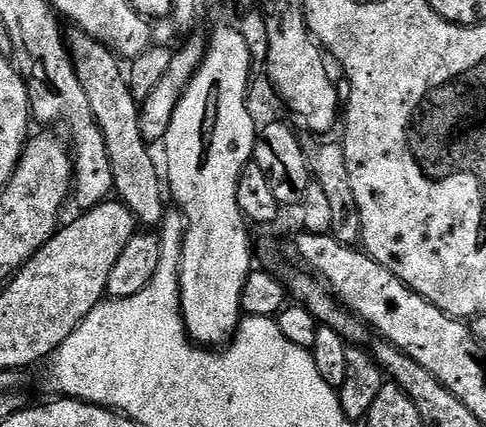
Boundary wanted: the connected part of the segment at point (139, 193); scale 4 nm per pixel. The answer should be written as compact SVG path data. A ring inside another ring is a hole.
M76 28L68 31L67 41L69 55L79 76L79 84L83 84L83 92L87 92L91 112L107 144L107 156L111 156L111 176L116 197L127 208L131 208L142 227L160 227L167 209L166 195L163 193L163 174L158 163L156 166L152 156L145 151L147 143L141 131L139 102L133 97L129 87L122 59L112 54L99 40Z

